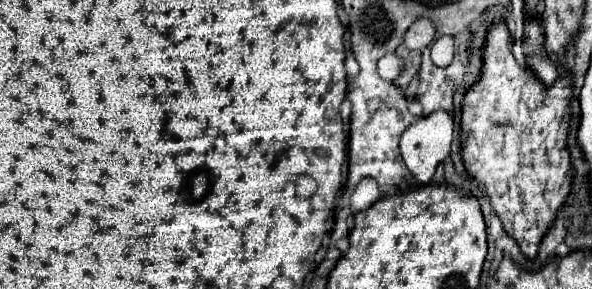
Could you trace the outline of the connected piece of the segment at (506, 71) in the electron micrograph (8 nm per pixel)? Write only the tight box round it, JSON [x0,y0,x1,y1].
[461,18,571,258]

